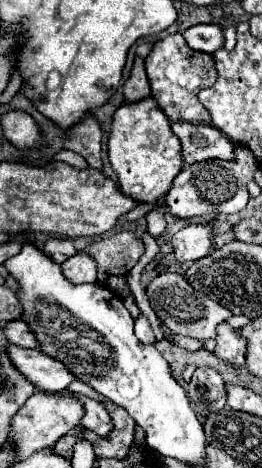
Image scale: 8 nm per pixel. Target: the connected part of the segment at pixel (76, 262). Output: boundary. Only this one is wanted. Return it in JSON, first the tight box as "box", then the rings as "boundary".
{"box":[62,253,96,283],"boundary":[[[76,253],[62,263],[64,275],[72,279],[72,283],[94,283],[96,281],[96,261],[88,253]]]}

